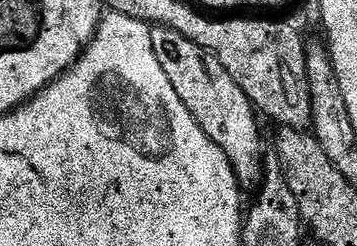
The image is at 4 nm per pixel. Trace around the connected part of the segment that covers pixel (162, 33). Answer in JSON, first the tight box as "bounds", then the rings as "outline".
{"bounds":[152,27,266,189],"outline":[[[153,27],[152,45],[154,54],[158,54],[158,62],[162,62],[162,70],[166,70],[166,78],[170,78],[170,86],[174,86],[186,110],[194,114],[206,134],[220,147],[222,154],[226,154],[241,189],[255,189],[264,179],[266,155],[264,140],[260,137],[260,124],[256,121],[258,113],[252,107],[250,98],[246,98],[242,86],[230,78],[226,66],[222,66],[214,54],[190,42],[190,38],[172,28]]]}

